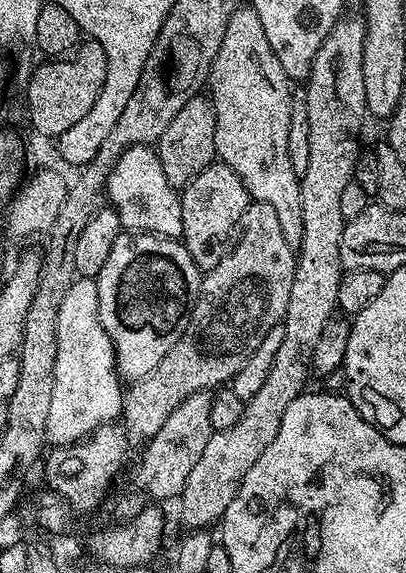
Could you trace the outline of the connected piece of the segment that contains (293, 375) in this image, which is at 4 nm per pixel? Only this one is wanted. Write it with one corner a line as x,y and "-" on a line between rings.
343,17
330,30
328,37
324,37
324,41
320,45
320,49
316,53
316,57
312,61
312,69
310,70
310,78
305,80
306,100
308,101
308,169
300,177
300,205
304,208
304,237
300,241
300,245
296,249
296,262
294,265
294,276
292,277
292,293
288,297
288,309
283,317
281,326
284,329
284,341
280,341
280,349
276,349
276,357
272,361
272,369
268,369
268,373
264,378
257,380
260,390
257,391
251,399
246,400
244,405
244,413
240,413
240,421
236,421
236,425
232,425
228,429
220,429
214,431
212,437
208,437
208,446
204,448
204,453
196,461
192,473
188,473
188,481
184,481
184,489
180,496
180,504
182,503
182,523
186,529
210,529
221,520
222,514
228,509
228,505
232,505
232,497
236,497
236,493
240,489
240,485
244,481
244,473
248,473
248,469
252,469
252,465
256,465
256,461
260,458
260,453
264,453
264,449
268,449
268,445
272,445
272,437
276,437
276,433
280,433
280,425
284,421
284,413
288,410
288,405
292,405
292,401
296,401
296,397
300,397
306,390
306,382
312,379
312,353
316,353
316,340
319,339
320,333
324,330
324,325
335,314
338,298
336,293
340,290
340,281
344,274
344,268
340,261
340,237
346,228
346,220
342,218
340,213
340,196
344,190
344,185
354,182
354,170
356,169
356,157
360,150
358,144
358,134
362,131
362,118
367,118
368,112
366,102
364,101
364,41
366,40
366,25
361,18
349,19

